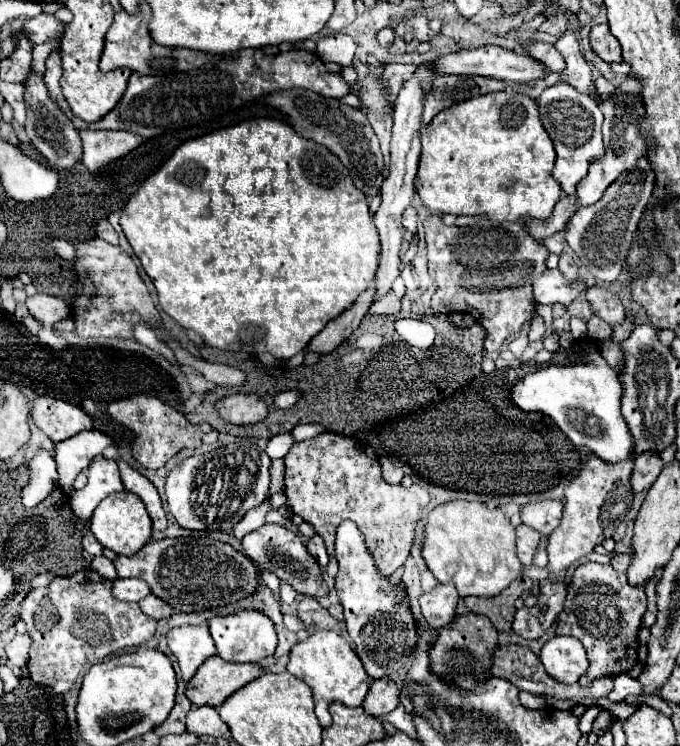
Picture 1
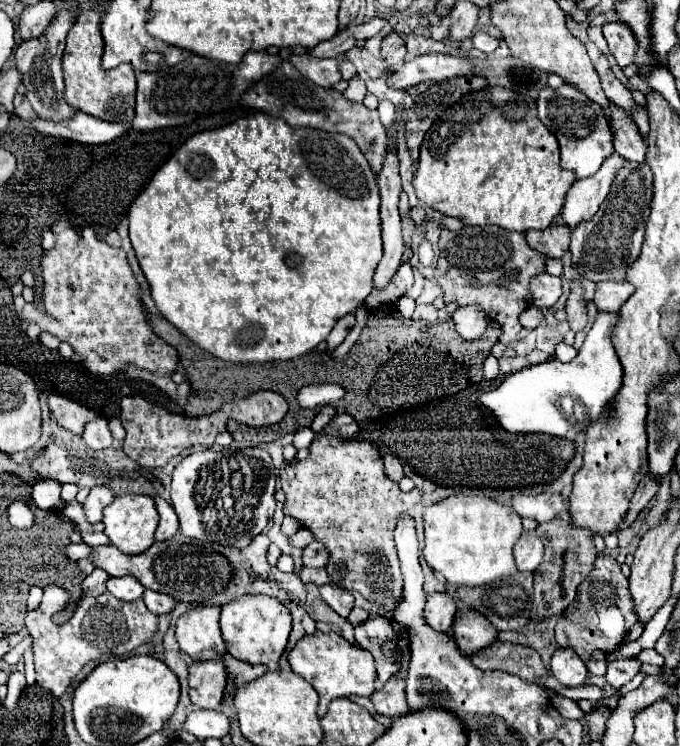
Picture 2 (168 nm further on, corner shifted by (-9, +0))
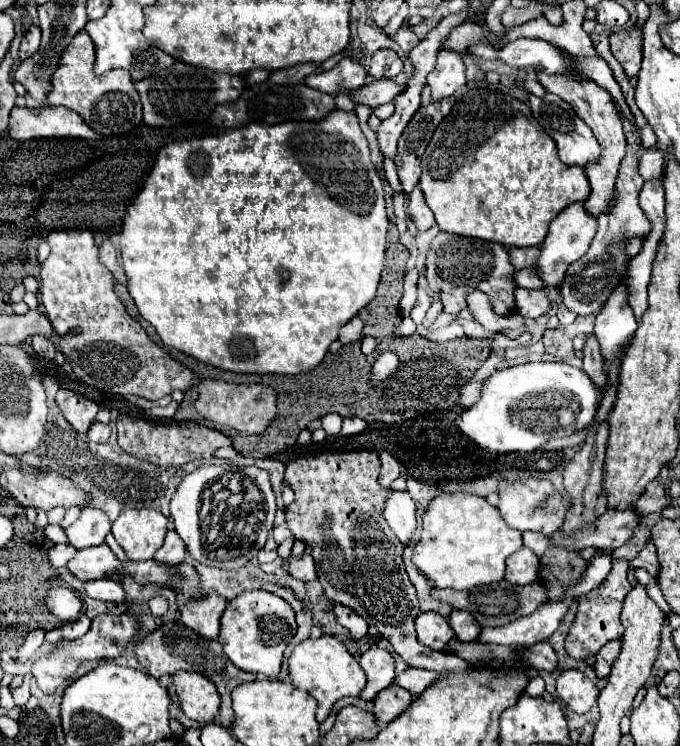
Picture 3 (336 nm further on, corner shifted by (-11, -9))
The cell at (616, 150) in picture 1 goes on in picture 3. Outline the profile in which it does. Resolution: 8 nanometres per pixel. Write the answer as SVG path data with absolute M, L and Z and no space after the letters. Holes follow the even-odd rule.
M584 203L580 205L568 205L568 209L564 209L550 225L548 229L548 235L544 239L544 243L540 245L540 257L536 261L536 271L542 279L542 289L548 289L548 287L558 287L560 281L564 279L564 273L568 269L568 265L572 265L574 261L578 261L586 251L588 251L588 245L592 241L596 233L596 219L588 217L586 209L584 209Z

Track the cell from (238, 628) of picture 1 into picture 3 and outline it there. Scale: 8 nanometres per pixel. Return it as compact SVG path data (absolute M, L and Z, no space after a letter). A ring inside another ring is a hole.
M244 591L232 601L228 601L222 613L218 641L222 643L224 653L236 667L264 675L268 679L276 679L280 673L282 653L294 637L294 633L294 609L282 597L268 591Z

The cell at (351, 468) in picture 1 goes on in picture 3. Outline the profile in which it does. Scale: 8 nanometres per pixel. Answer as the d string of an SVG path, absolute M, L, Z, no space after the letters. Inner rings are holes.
M324 451L318 455L296 455L286 463L286 481L292 485L296 497L286 507L286 525L292 535L312 549L312 557L316 561L318 579L334 603L346 605L356 611L360 617L374 625L378 633L394 647L394 651L412 667L432 669L440 675L450 671L462 673L468 669L468 663L460 655L444 655L432 651L418 643L414 631L414 619L420 613L416 589L410 583L404 563L402 563L402 549L404 545L388 527L382 511L390 489L384 489L378 483L380 473L380 459L374 451Z

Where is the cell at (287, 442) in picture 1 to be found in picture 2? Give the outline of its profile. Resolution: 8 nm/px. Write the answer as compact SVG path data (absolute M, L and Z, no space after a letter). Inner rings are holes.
M300 428L300 430L294 434L292 444L294 444L294 448L296 448L296 450L302 450L302 448L308 448L312 440L314 440L312 430L310 430L310 428Z

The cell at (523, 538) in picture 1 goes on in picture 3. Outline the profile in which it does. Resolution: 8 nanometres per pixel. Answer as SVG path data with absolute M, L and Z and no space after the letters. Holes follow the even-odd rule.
M522 547L508 557L504 579L516 585L528 585L536 581L538 567L540 567L540 559L528 547Z

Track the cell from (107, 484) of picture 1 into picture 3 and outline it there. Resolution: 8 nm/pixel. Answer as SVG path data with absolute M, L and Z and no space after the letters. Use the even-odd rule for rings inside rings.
M94 507L82 509L78 521L72 523L66 529L68 543L72 547L76 547L76 549L100 545L100 543L104 543L104 539L106 539L108 533L110 533L110 521L108 521L108 517L100 509L94 509Z

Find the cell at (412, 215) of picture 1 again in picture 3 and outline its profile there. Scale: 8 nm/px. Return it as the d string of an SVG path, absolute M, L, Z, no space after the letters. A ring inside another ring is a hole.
M414 187L410 191L410 195L408 195L408 215L414 221L414 225L416 225L418 231L426 231L426 229L430 229L434 225L432 211L428 209L420 187Z

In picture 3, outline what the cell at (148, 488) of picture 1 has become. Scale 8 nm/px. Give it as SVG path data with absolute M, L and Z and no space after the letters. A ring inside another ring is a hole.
M170 529L166 533L164 545L156 551L154 559L158 563L164 563L164 565L180 565L180 563L184 563L184 559L186 559L186 545L184 545L184 541L178 537L178 533L174 529Z

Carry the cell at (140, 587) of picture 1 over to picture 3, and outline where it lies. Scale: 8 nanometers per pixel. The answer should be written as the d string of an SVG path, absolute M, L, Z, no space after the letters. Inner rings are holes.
M100 579L100 581L88 581L84 583L84 591L88 597L98 599L98 601L114 601L114 603L124 603L126 601L126 593L124 589L114 583L112 579Z

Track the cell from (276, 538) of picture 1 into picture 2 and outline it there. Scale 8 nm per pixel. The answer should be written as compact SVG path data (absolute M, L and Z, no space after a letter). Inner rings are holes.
M322 584L322 586L318 586L318 588L320 588L322 600L324 600L334 612L338 612L342 618L348 618L350 610L352 610L352 604L354 604L352 594L348 594L344 588L338 588L338 586L332 586L332 584Z

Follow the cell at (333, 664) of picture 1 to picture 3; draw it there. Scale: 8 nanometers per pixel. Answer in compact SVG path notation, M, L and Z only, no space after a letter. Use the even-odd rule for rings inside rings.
M322 635L320 639L306 639L300 645L296 645L288 659L288 669L294 687L308 691L318 701L318 709L316 709L318 723L322 723L330 715L330 707L340 697L346 695L358 697L366 685L366 677L360 663L348 653L344 643L338 641L334 635Z

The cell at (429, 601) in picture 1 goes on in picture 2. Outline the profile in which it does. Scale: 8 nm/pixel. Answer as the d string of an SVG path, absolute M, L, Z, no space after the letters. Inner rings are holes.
M448 592L428 594L428 602L424 608L426 622L438 632L450 632L456 616L456 602Z

